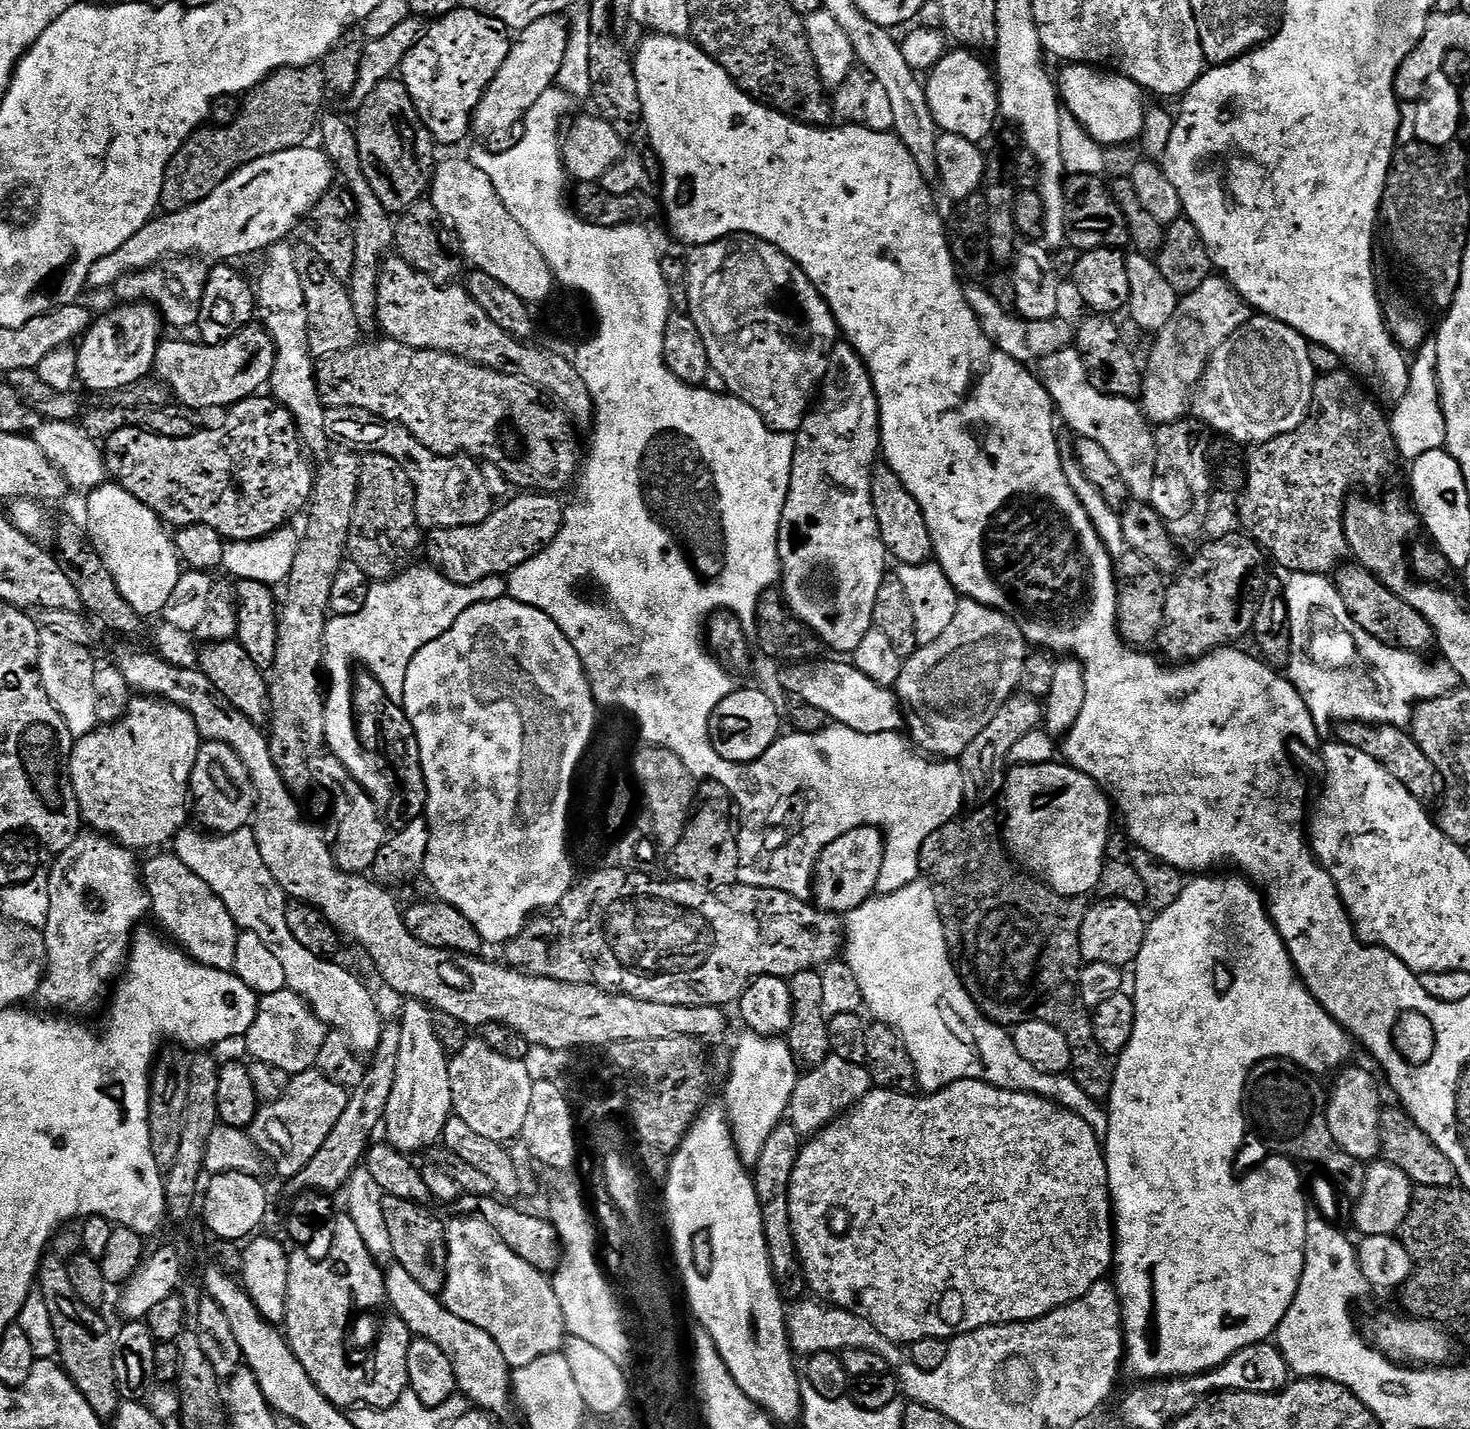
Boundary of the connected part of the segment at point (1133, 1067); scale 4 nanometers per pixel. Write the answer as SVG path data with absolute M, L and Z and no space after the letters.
M1200 874L1195 878L1189 879L1184 885L1182 894L1178 894L1178 900L1172 906L1166 906L1166 910L1155 913L1151 917L1150 923L1147 925L1144 941L1140 947L1140 952L1134 961L1134 969L1136 968L1136 992L1134 991L1134 999L1136 1002L1136 1021L1134 1022L1134 1034L1130 1034L1130 1042L1124 1047L1118 1059L1114 1064L1114 1082L1112 1083L1112 1093L1108 1095L1106 1101L1106 1111L1108 1113L1108 1134L1106 1143L1103 1145L1104 1161L1108 1164L1108 1189L1112 1192L1112 1210L1115 1216L1114 1220L1114 1283L1116 1292L1120 1295L1120 1313L1124 1319L1124 1351L1126 1353L1126 1368L1132 1372L1137 1372L1141 1376L1141 1381L1156 1382L1161 1378L1187 1378L1190 1376L1199 1376L1212 1369L1220 1367L1221 1364L1227 1362L1235 1352L1241 1352L1243 1348L1249 1348L1255 1344L1263 1344L1275 1333L1280 1327L1282 1318L1286 1314L1286 1310L1290 1310L1290 1306L1294 1302L1294 1298L1298 1294L1298 1286L1302 1278L1302 1270L1304 1269L1304 1251L1306 1250L1306 1222L1310 1215L1310 1200L1304 1197L1304 1184L1300 1181L1301 1169L1297 1167L1293 1161L1287 1158L1281 1158L1275 1154L1269 1155L1269 1160L1265 1164L1260 1164L1244 1181L1239 1184L1236 1176L1232 1173L1232 1163L1236 1160L1236 1151L1244 1144L1244 1128L1246 1132L1246 1117L1244 1115L1244 1087L1248 1081L1248 1072L1256 1064L1262 1063L1264 1060L1291 1060L1292 1063L1304 1069L1305 1072L1313 1074L1321 1074L1320 1072L1335 1073L1337 1070L1343 1069L1349 1063L1348 1060L1352 1056L1353 1041L1338 1021L1330 1018L1328 1011L1323 1008L1320 1003L1308 992L1308 987L1301 980L1296 972L1296 967L1292 964L1292 959L1288 956L1286 946L1282 942L1282 938L1278 934L1276 927L1272 925L1271 918L1268 917L1268 910L1264 903L1263 895L1243 875L1232 874L1236 876L1216 876L1220 874Z

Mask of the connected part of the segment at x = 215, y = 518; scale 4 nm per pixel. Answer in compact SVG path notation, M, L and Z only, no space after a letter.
M257 394L248 397L247 400L233 404L227 416L228 428L208 428L205 432L196 430L193 431L191 436L186 438L166 438L153 432L144 432L141 428L118 430L118 434L114 434L106 442L106 463L109 477L119 484L121 488L125 488L127 492L134 494L134 498L138 498L138 502L150 506L150 510L154 510L156 515L164 521L165 525L171 526L173 529L188 528L192 524L205 524L208 527L213 527L228 542L261 540L264 537L269 537L272 532L278 532L285 527L289 523L288 519L291 516L296 516L299 512L301 515L307 509L314 491L313 461L310 459L309 453L300 439L300 432L296 428L296 423L290 414L290 410L283 408L271 395Z

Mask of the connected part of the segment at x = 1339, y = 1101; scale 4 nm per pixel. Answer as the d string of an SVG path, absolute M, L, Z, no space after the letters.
M1345 1067L1343 1070L1335 1073L1332 1088L1327 1093L1328 1109L1326 1110L1326 1118L1330 1122L1330 1134L1334 1134L1334 1142L1338 1142L1338 1146L1342 1146L1342 1150L1346 1150L1346 1154L1350 1154L1354 1158L1365 1162L1372 1162L1381 1155L1380 1146L1380 1113L1382 1111L1382 1103L1380 1104L1380 1084L1367 1072L1364 1068Z

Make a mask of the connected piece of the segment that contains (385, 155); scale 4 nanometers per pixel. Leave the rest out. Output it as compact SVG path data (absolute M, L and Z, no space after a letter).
M403 79L378 82L355 116L358 144L355 155L362 158L362 170L374 194L378 194L378 202L388 212L399 214L425 199L438 165L438 145L422 122Z

